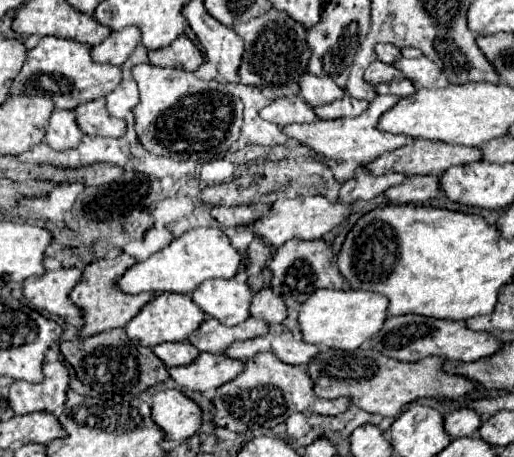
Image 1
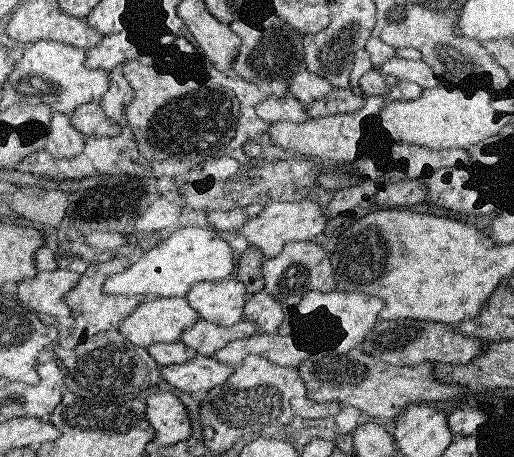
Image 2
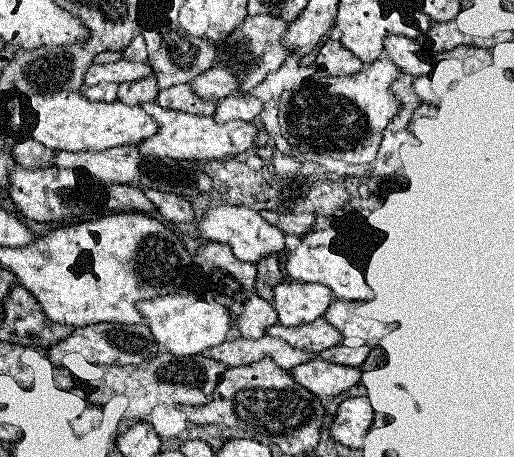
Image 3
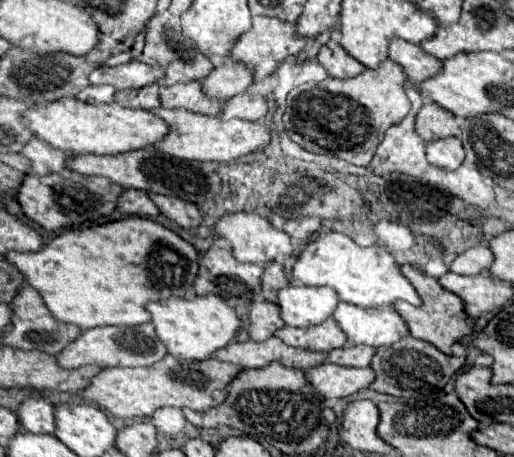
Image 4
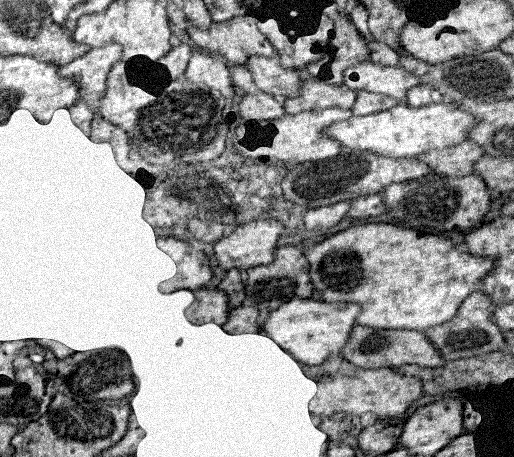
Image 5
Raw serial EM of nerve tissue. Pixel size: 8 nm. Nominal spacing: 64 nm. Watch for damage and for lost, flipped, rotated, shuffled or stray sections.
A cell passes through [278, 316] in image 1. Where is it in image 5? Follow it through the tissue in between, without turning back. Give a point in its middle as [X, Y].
[243, 324]

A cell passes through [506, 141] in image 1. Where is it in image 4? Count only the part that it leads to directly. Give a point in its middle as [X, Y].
[46, 160]

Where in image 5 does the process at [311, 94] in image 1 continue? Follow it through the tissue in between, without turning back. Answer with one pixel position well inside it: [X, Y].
[271, 77]

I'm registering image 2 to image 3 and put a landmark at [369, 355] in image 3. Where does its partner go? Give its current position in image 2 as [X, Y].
[144, 355]

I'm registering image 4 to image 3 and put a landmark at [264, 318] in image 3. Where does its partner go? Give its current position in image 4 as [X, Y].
[264, 318]

